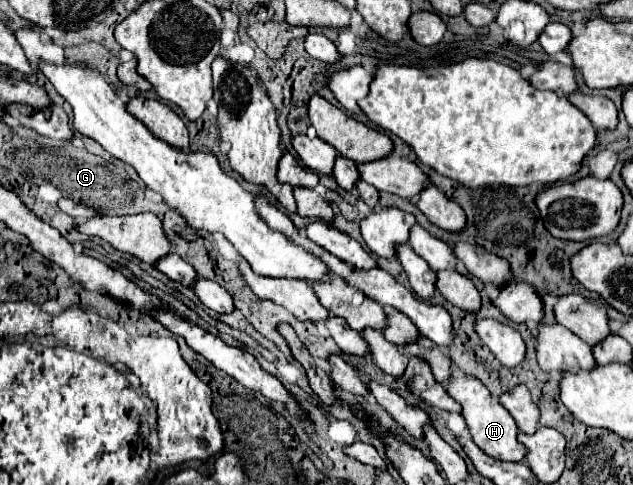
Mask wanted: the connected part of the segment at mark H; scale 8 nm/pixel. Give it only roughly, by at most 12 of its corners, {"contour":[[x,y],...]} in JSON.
{"contour":[[477,378],[445,388],[487,456],[525,460],[513,416]]}

